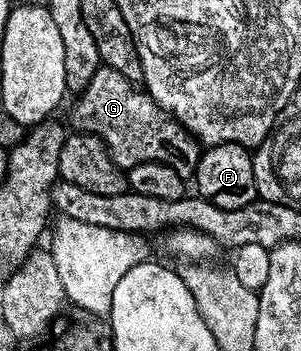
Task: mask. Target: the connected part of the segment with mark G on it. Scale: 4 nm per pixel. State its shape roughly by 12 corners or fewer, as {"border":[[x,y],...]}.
{"border":[[98,67],[77,130],[117,167],[193,180],[198,140],[124,73]]}

